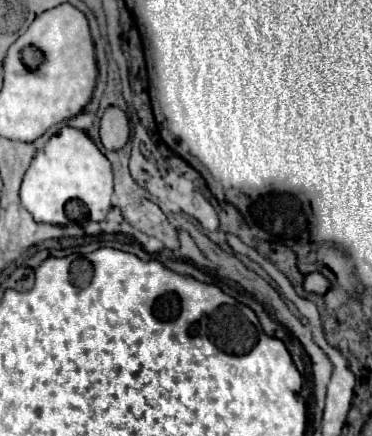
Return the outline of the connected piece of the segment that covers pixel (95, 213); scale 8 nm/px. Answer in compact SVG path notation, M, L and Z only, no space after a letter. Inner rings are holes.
M63 126L59 134L37 150L21 184L21 202L37 222L67 226L83 220L103 220L111 210L113 172L109 160L93 140L77 128Z

